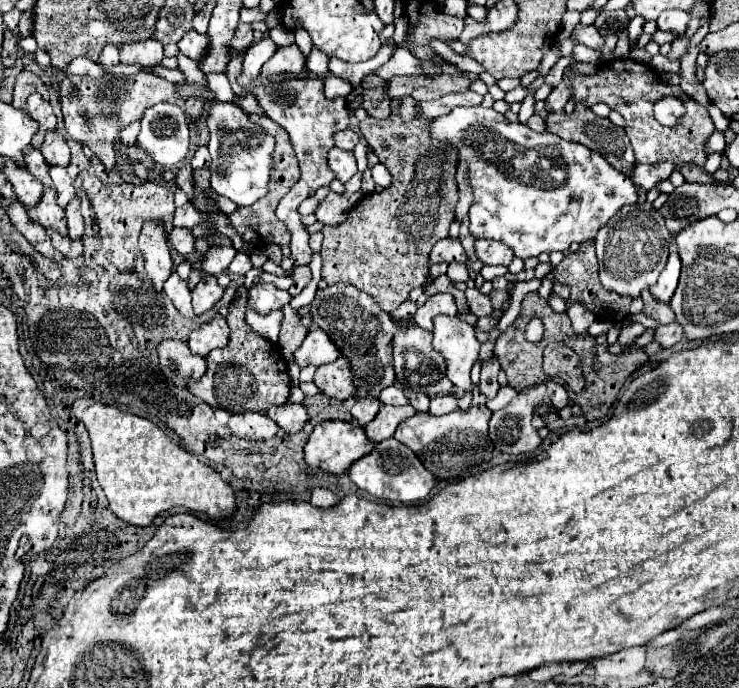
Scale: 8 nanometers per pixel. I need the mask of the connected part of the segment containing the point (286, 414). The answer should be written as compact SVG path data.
M284 403L284 405L270 405L270 409L266 411L286 433L298 433L304 423L308 421L308 413L304 405L296 405L296 403Z

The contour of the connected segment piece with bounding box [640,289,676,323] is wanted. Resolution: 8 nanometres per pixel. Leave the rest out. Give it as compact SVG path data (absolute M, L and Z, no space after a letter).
M644 289L640 297L644 301L644 315L648 315L648 317L660 321L660 323L670 323L670 321L676 319L672 309L666 303L658 303L658 299L654 299L648 289Z

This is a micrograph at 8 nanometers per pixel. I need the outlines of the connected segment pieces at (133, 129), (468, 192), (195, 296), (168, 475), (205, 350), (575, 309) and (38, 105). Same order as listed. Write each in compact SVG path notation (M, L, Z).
M132 121L132 125L126 125L126 127L120 131L120 141L126 143L126 145L130 145L130 143L136 141L138 133L140 133L140 121Z
M460 161L458 173L456 173L456 181L458 181L458 189L460 189L460 201L456 205L456 219L462 221L472 205L472 185L470 185L470 177L468 177L468 165L466 161Z
M202 275L200 283L192 289L192 305L194 305L194 313L202 315L208 309L212 309L220 297L222 297L224 289L216 283L216 277L212 275Z
M76 399L72 411L90 433L100 487L110 501L110 509L122 521L146 527L158 513L170 507L186 507L206 513L210 519L232 517L236 509L232 487L218 471L176 445L150 419L124 413L94 399Z
M216 315L212 321L204 323L202 327L198 327L190 333L188 347L192 353L206 357L212 349L226 347L228 337L230 337L230 329L228 329L226 319L222 315Z
M574 301L568 309L566 309L566 313L568 313L568 317L570 317L570 321L572 321L572 327L574 327L574 331L576 333L586 333L588 331L588 327L594 323L594 313L590 313L590 309L584 305L584 303L580 303L580 301Z
M32 93L28 97L26 111L30 113L30 117L34 117L40 123L38 133L32 137L32 145L40 147L42 141L44 141L46 131L54 131L54 127L56 127L56 115L52 113L52 105L46 99L42 99L38 93Z

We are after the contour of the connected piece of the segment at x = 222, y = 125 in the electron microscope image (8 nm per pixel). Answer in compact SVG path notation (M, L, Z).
M212 103L208 109L208 117L206 117L206 125L210 131L210 141L208 141L208 151L212 157L210 163L210 185L218 195L228 197L230 201L234 201L240 207L248 207L252 203L256 203L258 199L262 199L268 193L268 181L270 181L270 171L274 167L274 137L268 135L260 125L252 123L250 117L236 105L236 103Z

